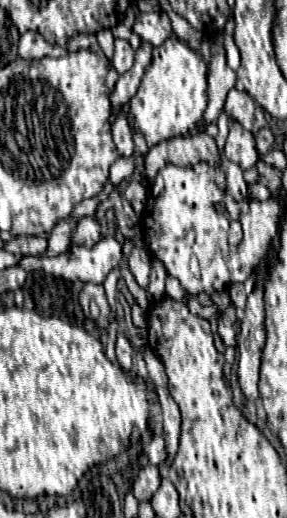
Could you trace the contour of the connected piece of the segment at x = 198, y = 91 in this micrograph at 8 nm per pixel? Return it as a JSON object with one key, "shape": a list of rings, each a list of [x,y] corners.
{"shape":[[[175,35],[167,43],[153,49],[153,61],[145,71],[137,95],[129,101],[133,127],[139,129],[149,147],[161,141],[187,135],[203,117],[207,107],[207,63],[179,41]]]}

